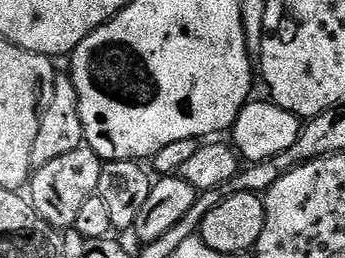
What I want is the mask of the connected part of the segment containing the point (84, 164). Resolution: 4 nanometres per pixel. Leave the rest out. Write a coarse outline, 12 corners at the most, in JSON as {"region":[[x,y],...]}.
{"region":[[85,145],[35,168],[30,202],[75,228],[105,160]]}

